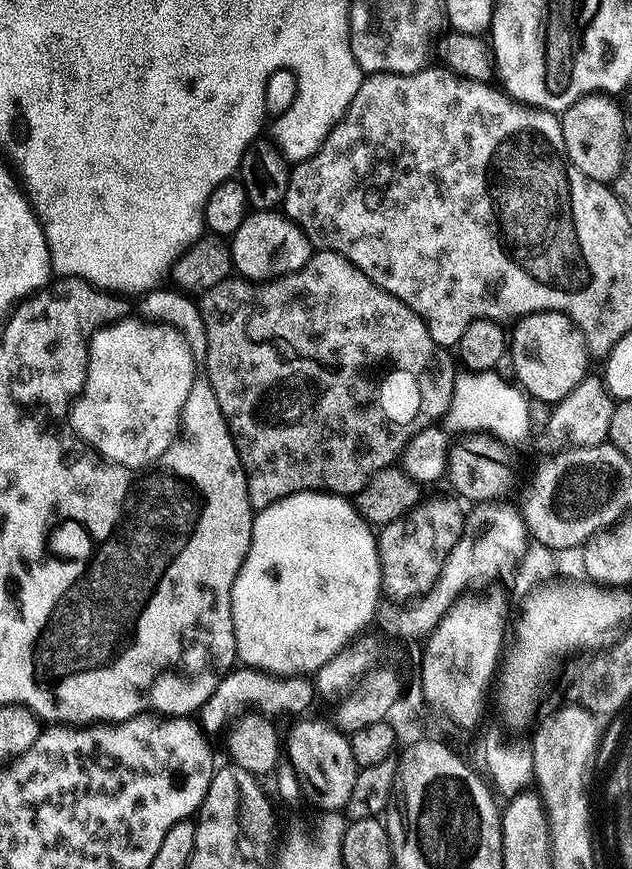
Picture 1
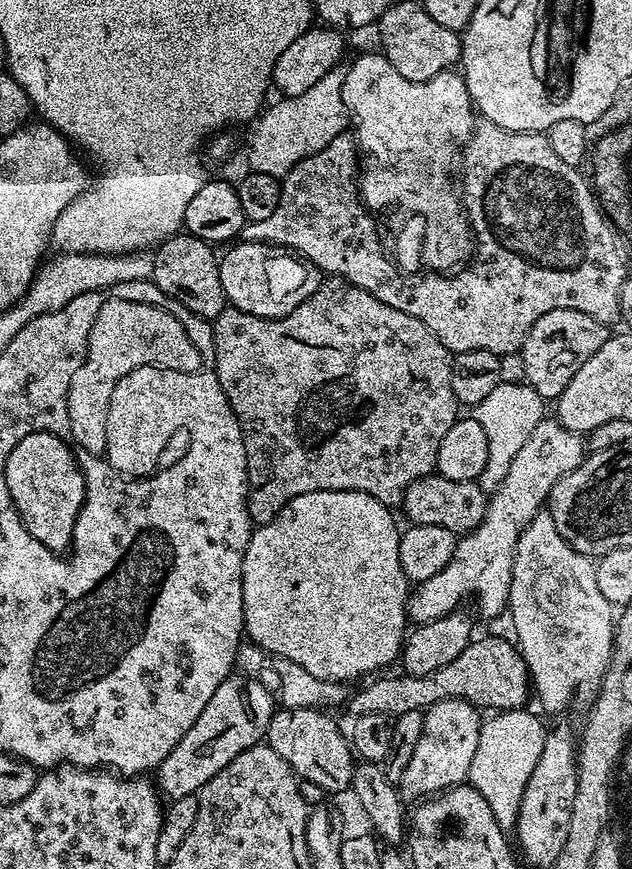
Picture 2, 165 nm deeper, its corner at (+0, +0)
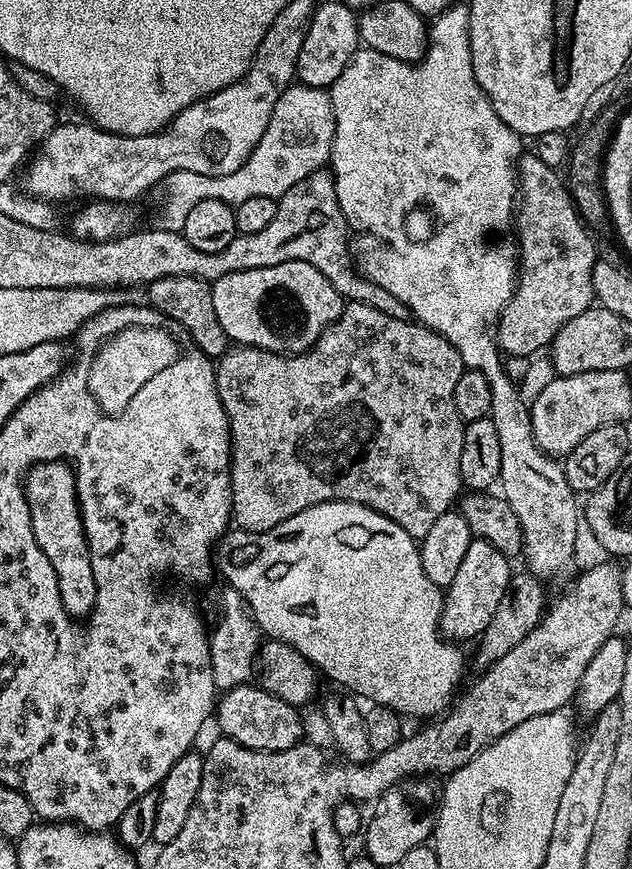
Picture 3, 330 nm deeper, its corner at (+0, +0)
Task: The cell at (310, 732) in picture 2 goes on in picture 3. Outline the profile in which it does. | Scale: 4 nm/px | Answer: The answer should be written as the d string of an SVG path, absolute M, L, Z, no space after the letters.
M252 682L223 693L214 709L214 720L215 723L220 723L220 728L224 731L221 733L227 739L253 748L256 752L286 750L301 743L303 737L301 713L281 698L276 698Z

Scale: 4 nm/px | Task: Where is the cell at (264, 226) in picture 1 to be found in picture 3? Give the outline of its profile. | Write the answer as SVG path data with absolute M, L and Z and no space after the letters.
M282 262L278 266L262 266L258 270L238 270L211 281L214 298L214 314L218 314L218 326L226 330L233 345L245 348L261 348L267 352L299 354L308 351L325 328L340 317L346 303L343 296L330 286L321 272L306 262Z

